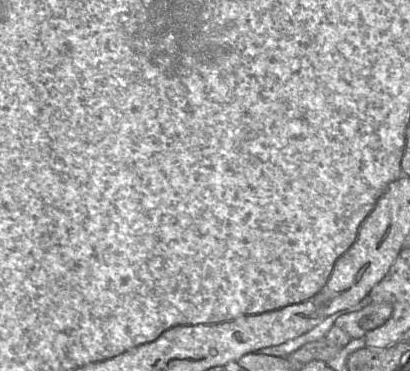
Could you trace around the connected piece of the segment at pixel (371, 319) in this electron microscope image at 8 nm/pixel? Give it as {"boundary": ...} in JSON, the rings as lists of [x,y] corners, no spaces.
{"boundary":[[[371,303],[359,311],[340,316],[334,325],[347,332],[352,339],[361,338],[368,331],[383,325],[392,312],[390,303]]]}

